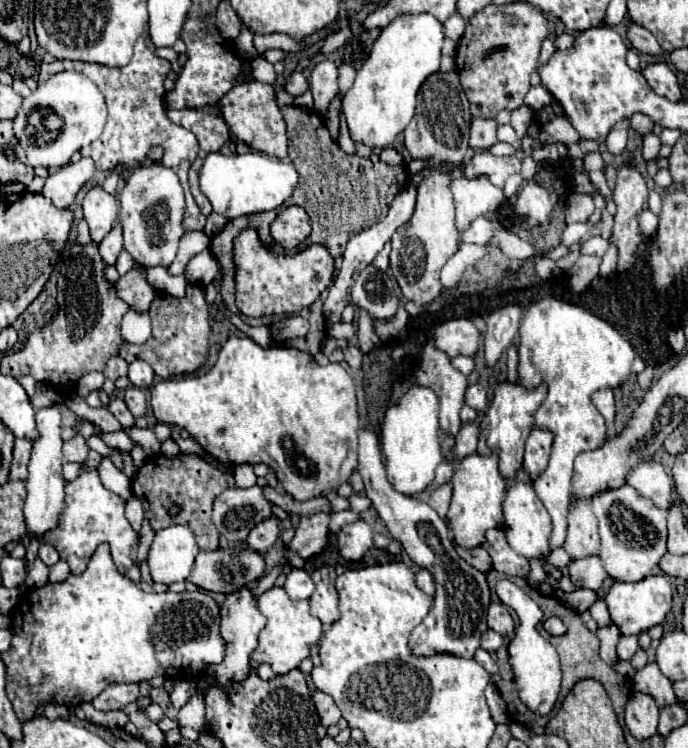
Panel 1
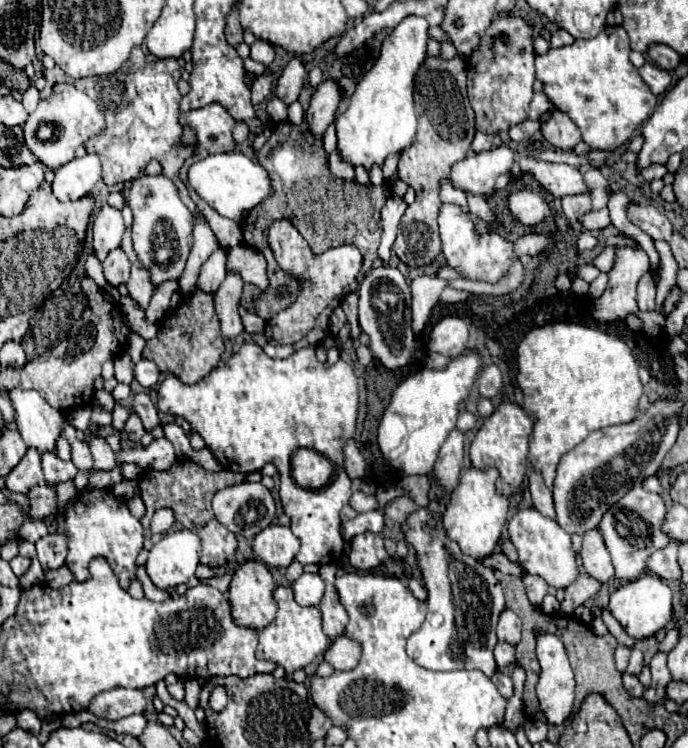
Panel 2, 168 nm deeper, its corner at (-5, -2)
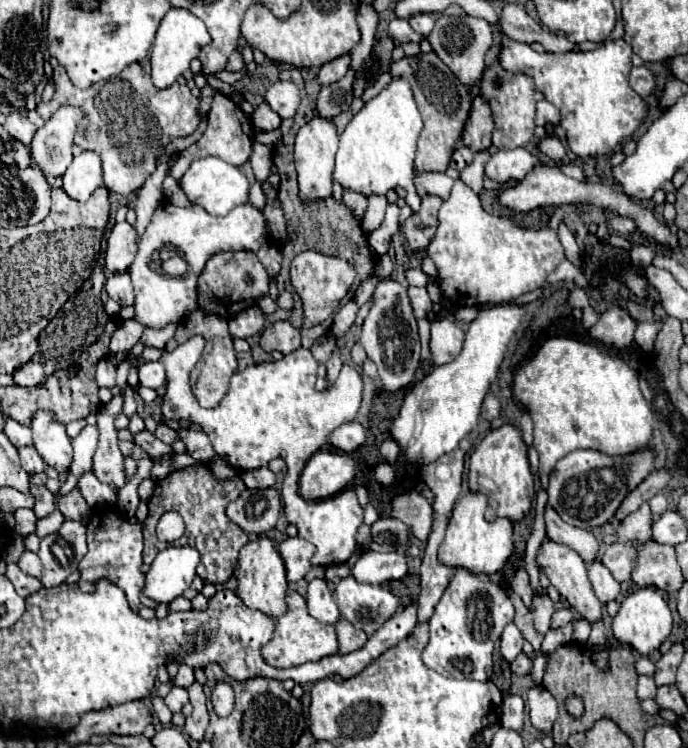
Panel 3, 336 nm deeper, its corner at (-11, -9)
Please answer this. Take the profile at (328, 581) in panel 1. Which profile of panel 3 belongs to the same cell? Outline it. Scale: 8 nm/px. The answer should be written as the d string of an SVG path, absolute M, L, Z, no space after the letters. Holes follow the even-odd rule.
M339 618L339 622L335 624L335 630L337 630L337 640L339 640L339 654L347 654L347 652L359 650L367 642L367 634L357 630L345 618Z

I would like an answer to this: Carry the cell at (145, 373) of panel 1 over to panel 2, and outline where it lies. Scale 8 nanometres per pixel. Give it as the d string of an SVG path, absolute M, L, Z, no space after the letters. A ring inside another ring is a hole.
M141 359L135 365L135 379L143 385L143 387L153 387L159 381L159 369L153 361L149 359Z

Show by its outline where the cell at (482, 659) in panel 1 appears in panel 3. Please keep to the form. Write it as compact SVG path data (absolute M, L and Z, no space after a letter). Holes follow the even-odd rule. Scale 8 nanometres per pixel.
M507 694L503 698L503 714L501 714L501 724L507 728L513 728L517 732L521 732L525 722L525 706L523 706L523 698L517 694Z

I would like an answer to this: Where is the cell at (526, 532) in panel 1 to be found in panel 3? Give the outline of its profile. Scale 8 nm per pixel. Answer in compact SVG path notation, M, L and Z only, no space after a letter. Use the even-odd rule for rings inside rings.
M545 538L537 550L537 566L547 574L551 586L569 602L571 608L575 608L585 620L595 622L601 618L601 602L595 598L595 592L591 590L591 582L587 578L587 566L585 562L579 558L579 554L575 554L575 550L571 550L569 546L563 546L559 542L551 542L551 538Z

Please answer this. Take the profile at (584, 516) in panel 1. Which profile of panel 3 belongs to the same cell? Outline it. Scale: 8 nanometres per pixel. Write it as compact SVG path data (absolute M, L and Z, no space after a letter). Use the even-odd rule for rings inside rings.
M595 560L591 566L589 566L589 580L593 584L593 590L595 590L595 596L607 604L609 600L615 600L621 592L621 586L619 582L615 580L615 576L611 574L611 570L607 570L607 566L603 566L599 560Z

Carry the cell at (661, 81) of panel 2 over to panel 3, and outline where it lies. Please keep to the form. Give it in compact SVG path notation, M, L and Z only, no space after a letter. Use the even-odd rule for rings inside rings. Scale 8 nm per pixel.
M639 66L639 68L631 70L629 84L641 96L649 96L655 90L655 78L653 78L653 74L645 66Z

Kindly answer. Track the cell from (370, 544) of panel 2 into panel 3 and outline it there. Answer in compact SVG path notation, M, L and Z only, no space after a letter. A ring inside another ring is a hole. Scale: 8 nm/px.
M367 550L359 556L351 574L363 584L383 584L403 578L407 574L407 560L399 552Z

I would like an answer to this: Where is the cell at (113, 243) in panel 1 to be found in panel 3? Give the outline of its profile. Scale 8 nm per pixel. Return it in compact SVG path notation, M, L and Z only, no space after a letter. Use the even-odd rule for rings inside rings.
M119 272L119 274L109 274L105 282L107 294L119 302L121 306L133 304L133 286L131 286L131 276L129 272Z

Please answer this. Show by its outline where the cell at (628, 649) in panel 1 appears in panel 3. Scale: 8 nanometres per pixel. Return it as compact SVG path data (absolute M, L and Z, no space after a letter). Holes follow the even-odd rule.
M641 674L639 682L637 682L637 696L641 700L645 700L645 698L655 698L655 694L657 694L657 686L655 686L653 678Z

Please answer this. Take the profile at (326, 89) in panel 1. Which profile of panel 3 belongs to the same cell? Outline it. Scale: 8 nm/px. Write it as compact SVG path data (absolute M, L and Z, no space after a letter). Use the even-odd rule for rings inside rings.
M315 116L311 122L307 122L295 140L295 168L299 174L299 196L301 200L315 200L315 198L327 198L331 194L331 174L333 174L333 156L337 152L337 126L333 118Z

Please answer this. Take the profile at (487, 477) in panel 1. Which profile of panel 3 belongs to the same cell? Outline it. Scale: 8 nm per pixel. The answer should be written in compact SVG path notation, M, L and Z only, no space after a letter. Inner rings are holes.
M469 492L461 496L453 508L445 540L439 546L439 562L445 566L463 566L475 574L493 574L499 572L511 552L513 552L513 522L509 518L495 518L493 522L485 520L487 496L479 492Z

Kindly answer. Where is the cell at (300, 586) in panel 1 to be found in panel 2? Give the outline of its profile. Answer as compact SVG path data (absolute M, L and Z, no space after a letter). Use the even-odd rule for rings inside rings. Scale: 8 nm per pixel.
M303 573L295 583L293 583L293 591L295 591L295 599L299 605L319 605L323 591L325 591L325 583L317 573Z

